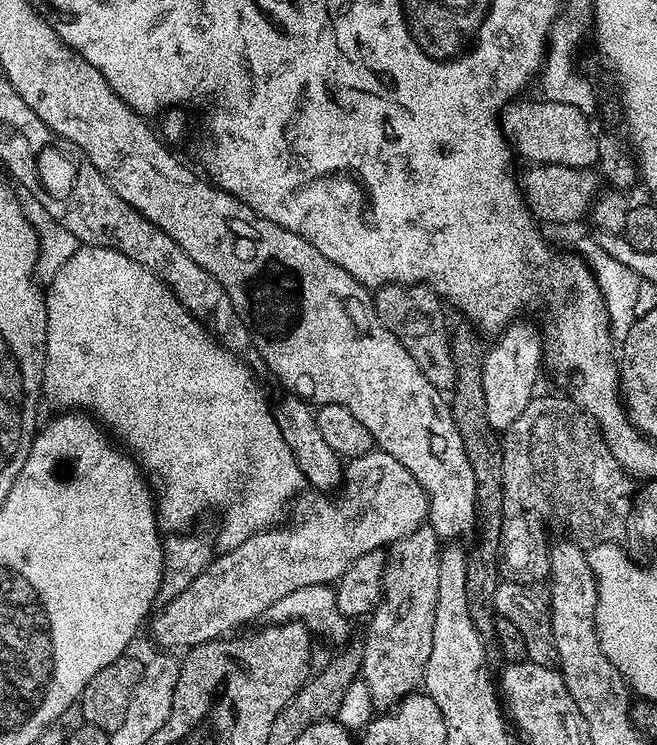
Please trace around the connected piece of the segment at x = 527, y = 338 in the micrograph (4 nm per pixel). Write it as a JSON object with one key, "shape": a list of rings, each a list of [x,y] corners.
{"shape":[[[513,322],[504,329],[503,332],[499,333],[496,345],[492,349],[488,348],[487,351],[483,353],[483,364],[482,368],[482,391],[485,394],[486,400],[486,419],[489,422],[492,429],[503,430],[508,428],[514,422],[514,418],[518,418],[518,414],[522,414],[522,410],[526,410],[526,406],[531,402],[534,393],[537,391],[536,379],[540,376],[540,364],[542,368],[542,361],[544,360],[544,341],[542,339],[542,332],[535,328],[532,324],[520,324],[521,322]]]}

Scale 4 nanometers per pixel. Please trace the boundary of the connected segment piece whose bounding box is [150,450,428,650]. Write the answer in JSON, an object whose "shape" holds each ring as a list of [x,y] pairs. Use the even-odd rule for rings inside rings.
{"shape":[[[371,450],[364,456],[349,459],[346,464],[346,488],[347,484],[348,492],[341,491],[336,495],[315,490],[305,491],[292,501],[286,522],[279,526],[269,526],[246,538],[242,546],[221,551],[212,564],[206,566],[206,570],[198,574],[198,578],[194,578],[194,582],[190,582],[182,594],[178,594],[178,598],[167,601],[163,605],[164,609],[151,617],[152,636],[164,647],[161,649],[187,650],[195,644],[208,644],[235,633],[240,630],[235,628],[240,628],[259,616],[261,619],[268,608],[278,602],[278,598],[286,598],[286,594],[299,590],[301,586],[335,585],[345,570],[358,558],[362,558],[362,554],[390,546],[398,538],[421,527],[428,519],[428,495],[414,474],[410,474],[410,470],[390,454]]]}

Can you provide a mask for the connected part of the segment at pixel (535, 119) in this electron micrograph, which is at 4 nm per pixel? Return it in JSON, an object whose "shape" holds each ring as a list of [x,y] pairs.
{"shape":[[[517,98],[502,109],[500,114],[500,129],[508,137],[509,145],[514,149],[517,157],[525,156],[532,160],[533,165],[557,164],[567,168],[592,168],[598,161],[598,146],[600,136],[592,129],[593,117],[587,112],[578,110],[578,106],[566,106],[563,102],[554,102],[537,98],[537,100],[524,100]]]}

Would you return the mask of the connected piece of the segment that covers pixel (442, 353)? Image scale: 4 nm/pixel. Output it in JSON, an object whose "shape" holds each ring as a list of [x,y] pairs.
{"shape":[[[385,288],[375,289],[374,303],[378,318],[406,346],[406,354],[418,362],[418,370],[439,392],[448,394],[456,387],[455,364],[451,354],[450,327],[444,321],[444,308],[434,290],[424,288]]]}

